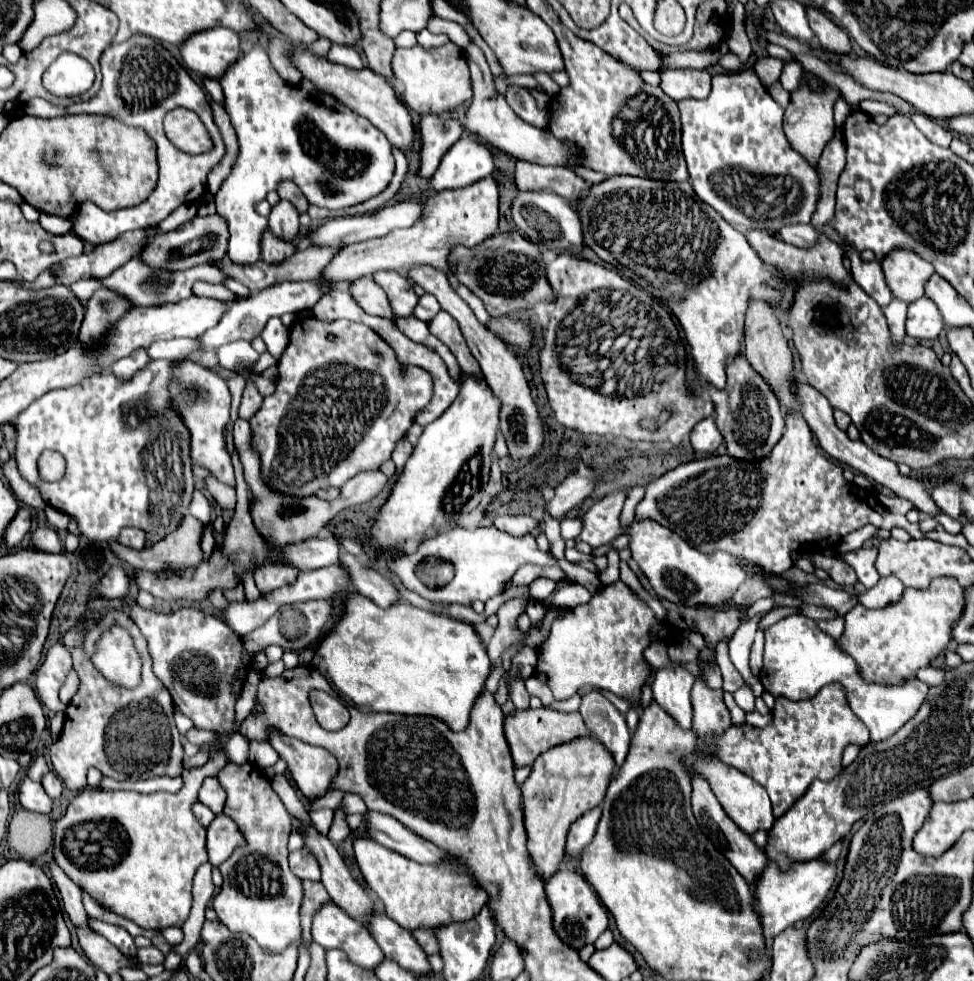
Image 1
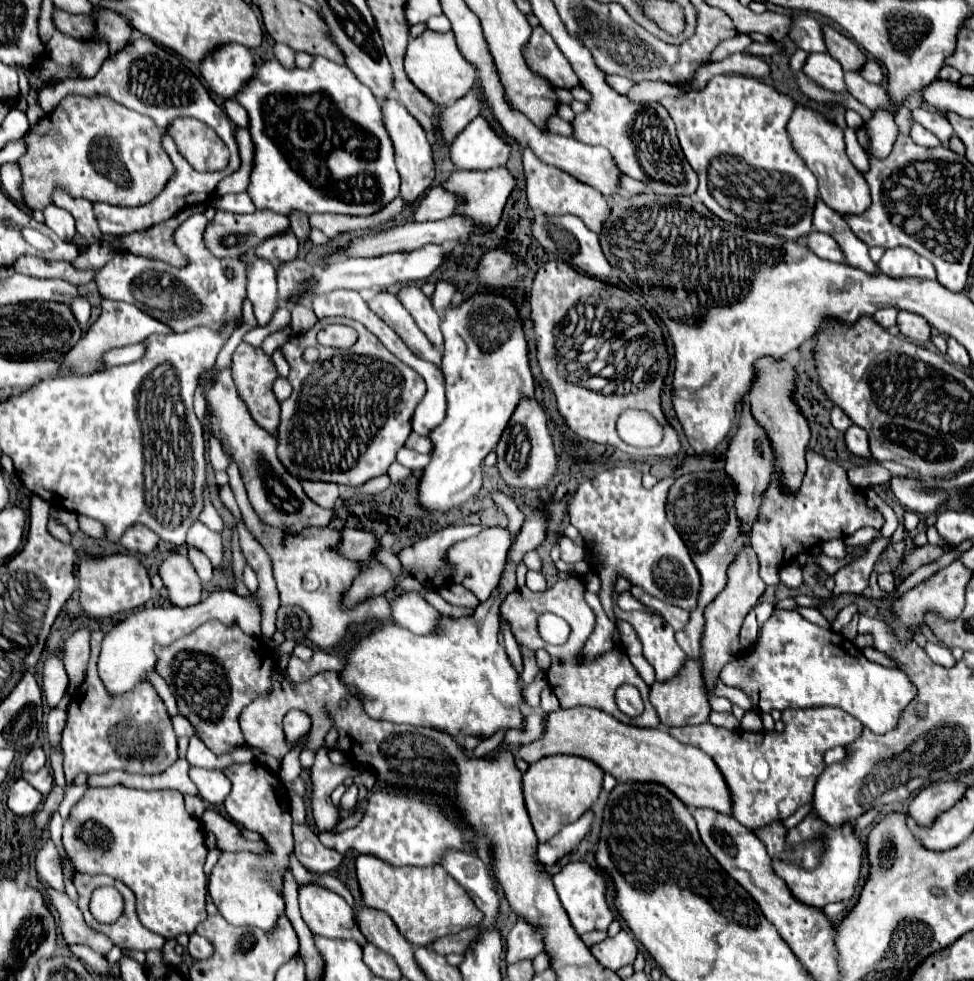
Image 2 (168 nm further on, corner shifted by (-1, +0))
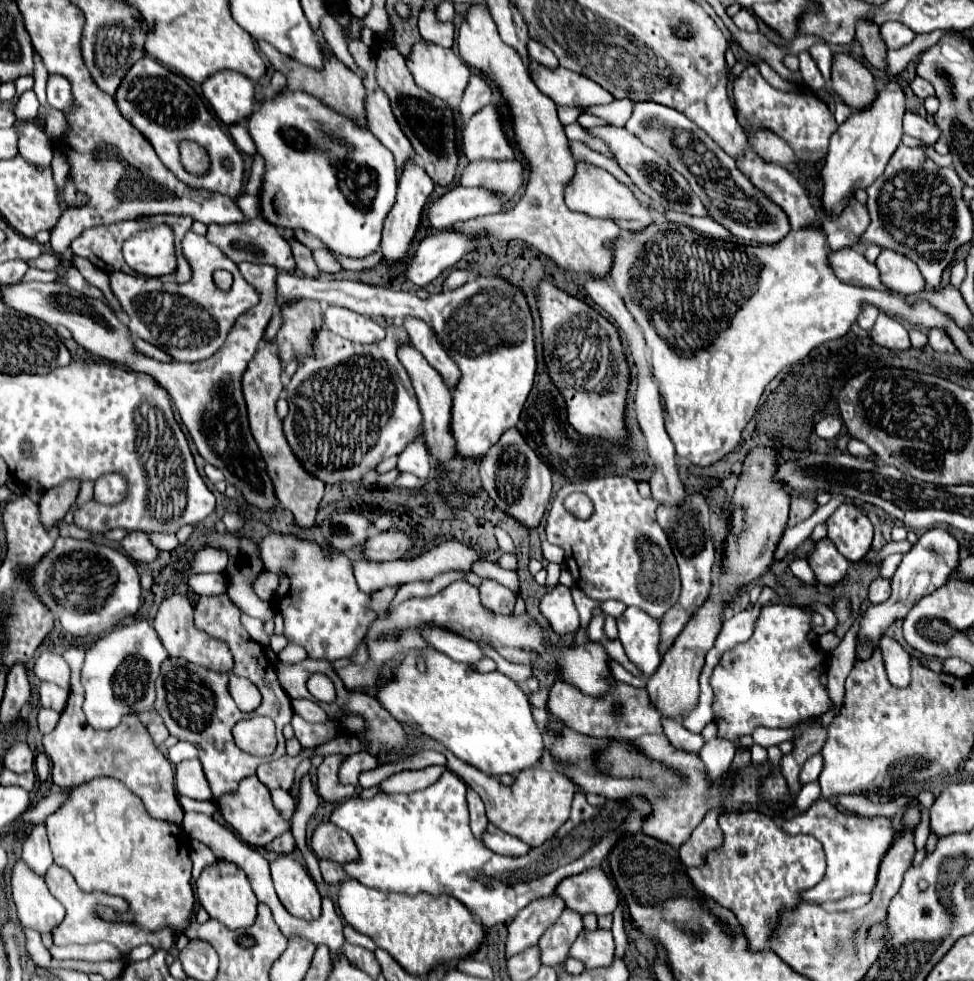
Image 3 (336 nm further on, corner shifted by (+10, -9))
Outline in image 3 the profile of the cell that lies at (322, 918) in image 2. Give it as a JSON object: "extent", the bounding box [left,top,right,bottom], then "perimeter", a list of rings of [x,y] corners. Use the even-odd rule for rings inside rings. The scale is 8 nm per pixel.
{"extent":[271,855,321,921],"perimeter":[[[279,855],[271,861],[271,877],[281,903],[293,917],[301,917],[305,921],[321,917],[321,895],[299,861]]]}

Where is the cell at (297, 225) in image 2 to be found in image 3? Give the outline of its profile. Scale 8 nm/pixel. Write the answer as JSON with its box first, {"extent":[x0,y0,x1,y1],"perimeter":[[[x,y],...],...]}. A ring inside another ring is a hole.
{"extent":[287,241,319,277],"perimeter":[[[287,241],[293,249],[293,257],[295,257],[295,263],[297,263],[297,269],[303,273],[303,275],[309,275],[309,277],[319,277],[319,269],[311,257],[311,251],[299,243],[299,241]]]}

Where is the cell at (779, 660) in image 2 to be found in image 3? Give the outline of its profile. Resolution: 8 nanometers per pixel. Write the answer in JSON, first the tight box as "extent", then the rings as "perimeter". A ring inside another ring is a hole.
{"extent":[711,605,839,739],"perimeter":[[[765,605],[755,621],[755,631],[751,639],[745,645],[737,645],[735,649],[727,651],[711,675],[711,687],[715,693],[713,701],[713,715],[715,723],[719,727],[719,737],[735,739],[743,735],[751,735],[755,727],[791,727],[799,721],[805,721],[809,717],[821,717],[827,711],[835,711],[839,715],[839,709],[829,697],[827,685],[821,683],[821,677],[827,673],[827,651],[821,649],[817,643],[807,639],[809,627],[809,615],[803,613],[797,605]]]}

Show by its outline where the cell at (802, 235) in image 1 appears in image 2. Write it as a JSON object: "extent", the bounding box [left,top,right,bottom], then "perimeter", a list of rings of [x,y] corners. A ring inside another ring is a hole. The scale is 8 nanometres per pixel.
{"extent":[806,232,846,264],"perimeter":[[[812,232],[806,236],[806,242],[808,246],[812,248],[812,252],[824,260],[830,260],[830,262],[840,262],[840,264],[846,264],[846,258],[844,258],[844,252],[840,250],[840,246],[836,244],[836,240],[828,234],[822,234],[822,232]]]}

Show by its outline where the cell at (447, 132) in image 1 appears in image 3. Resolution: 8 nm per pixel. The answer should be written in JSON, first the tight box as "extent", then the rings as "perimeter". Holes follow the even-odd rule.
{"extent":[457,77,491,119],"perimeter":[[[471,77],[469,85],[463,93],[463,99],[457,107],[457,113],[461,119],[469,119],[473,117],[479,109],[483,109],[485,105],[489,105],[491,101],[491,87],[481,79],[481,77]]]}

